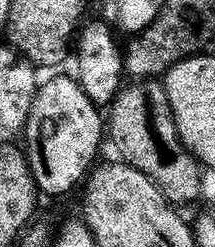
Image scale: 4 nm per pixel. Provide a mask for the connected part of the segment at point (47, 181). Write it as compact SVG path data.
M52 76L37 87L26 127L27 134L40 139L44 168L33 167L32 176L37 189L48 196L64 196L76 183L80 184L97 163L100 143L106 140L106 120L101 109L86 94L79 80L68 76Z

